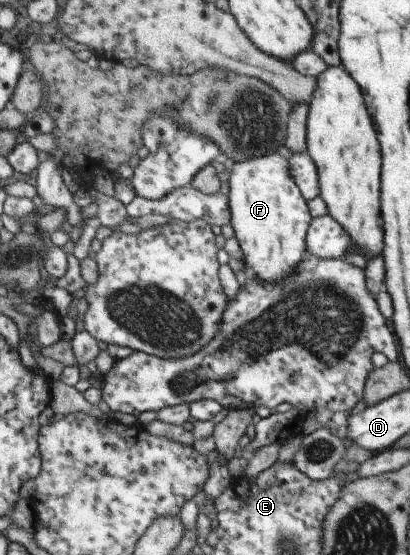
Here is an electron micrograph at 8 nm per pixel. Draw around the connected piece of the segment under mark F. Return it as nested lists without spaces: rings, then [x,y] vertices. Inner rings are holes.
[[[274,152],[262,158],[234,163],[229,174],[231,225],[244,254],[242,260],[246,268],[250,268],[254,275],[268,283],[281,281],[307,258],[307,231],[314,220],[307,198],[304,198],[303,191],[296,184],[295,178],[292,178],[288,162],[280,152]]]

